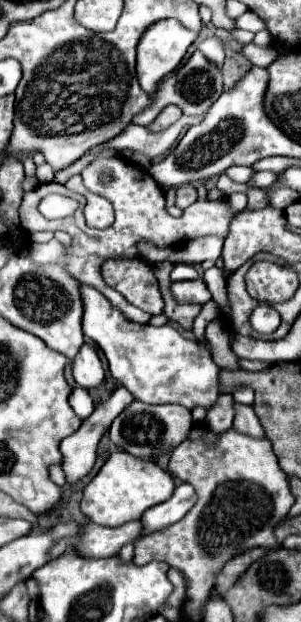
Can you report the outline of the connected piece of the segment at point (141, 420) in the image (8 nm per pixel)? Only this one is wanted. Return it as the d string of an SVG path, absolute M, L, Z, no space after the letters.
M134 401L116 417L116 425L110 427L108 435L110 441L122 447L124 451L136 457L152 459L156 453L166 453L172 451L172 447L178 447L186 439L186 433L190 433L190 429L192 429L190 409L182 405L148 405L142 401Z

